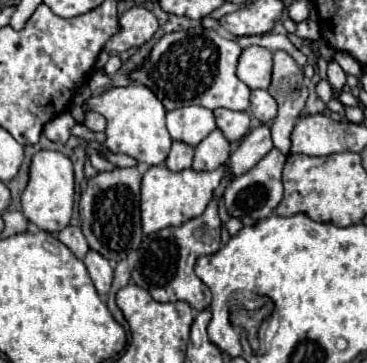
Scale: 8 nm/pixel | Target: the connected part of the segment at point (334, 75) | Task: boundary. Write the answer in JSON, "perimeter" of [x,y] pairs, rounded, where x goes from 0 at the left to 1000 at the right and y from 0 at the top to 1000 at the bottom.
{"perimeter":[[[905,171],[905,176],[894,176],[894,209],[888,209],[888,220],[894,220],[905,253],[926,259],[932,242],[937,242],[937,231],[943,231],[943,204],[937,204],[937,193],[916,171]]]}

